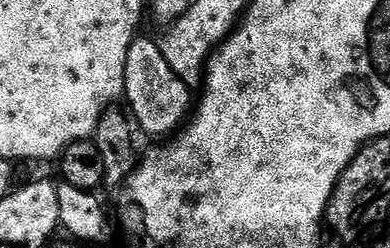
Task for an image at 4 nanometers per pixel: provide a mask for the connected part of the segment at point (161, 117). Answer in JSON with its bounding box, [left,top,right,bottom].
[125,34,194,138]

